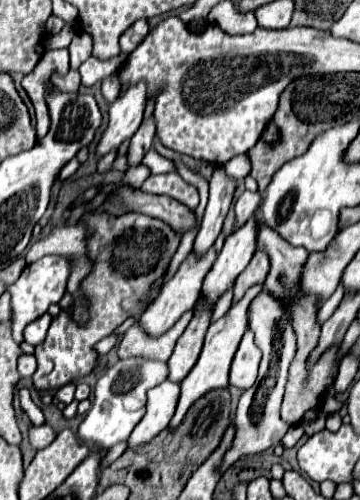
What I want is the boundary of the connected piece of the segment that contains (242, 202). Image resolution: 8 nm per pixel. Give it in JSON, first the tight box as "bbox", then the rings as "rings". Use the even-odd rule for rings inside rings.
{"bbox":[236,191,260,227],"rings":[[[244,191],[238,201],[236,201],[236,227],[244,225],[254,213],[256,213],[256,207],[258,207],[258,199],[260,199],[260,193],[258,191]]]}

